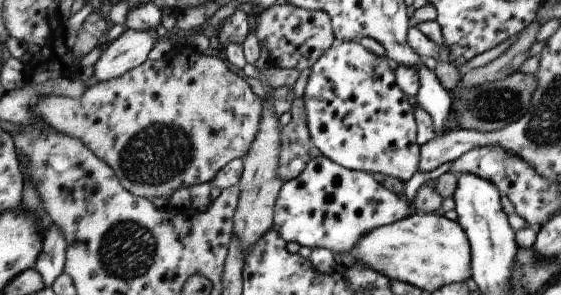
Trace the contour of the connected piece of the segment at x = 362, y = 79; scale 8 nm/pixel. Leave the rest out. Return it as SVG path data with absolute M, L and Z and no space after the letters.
M342 41L337 45L334 43L329 51L325 51L325 55L321 55L321 59L315 61L315 65L311 68L311 73L309 73L309 80L304 89L302 95L305 111L307 115L307 125L312 141L312 145L317 147L323 156L332 159L335 163L342 165L343 167L351 170L363 171L367 173L384 173L389 175L389 177L397 177L400 181L407 183L419 169L419 157L420 157L420 145L417 143L417 124L414 116L413 105L409 102L409 97L399 89L396 82L396 77L394 74L394 65L386 56L377 57L375 53L369 51L366 47L360 44L360 42L355 43L355 41Z

